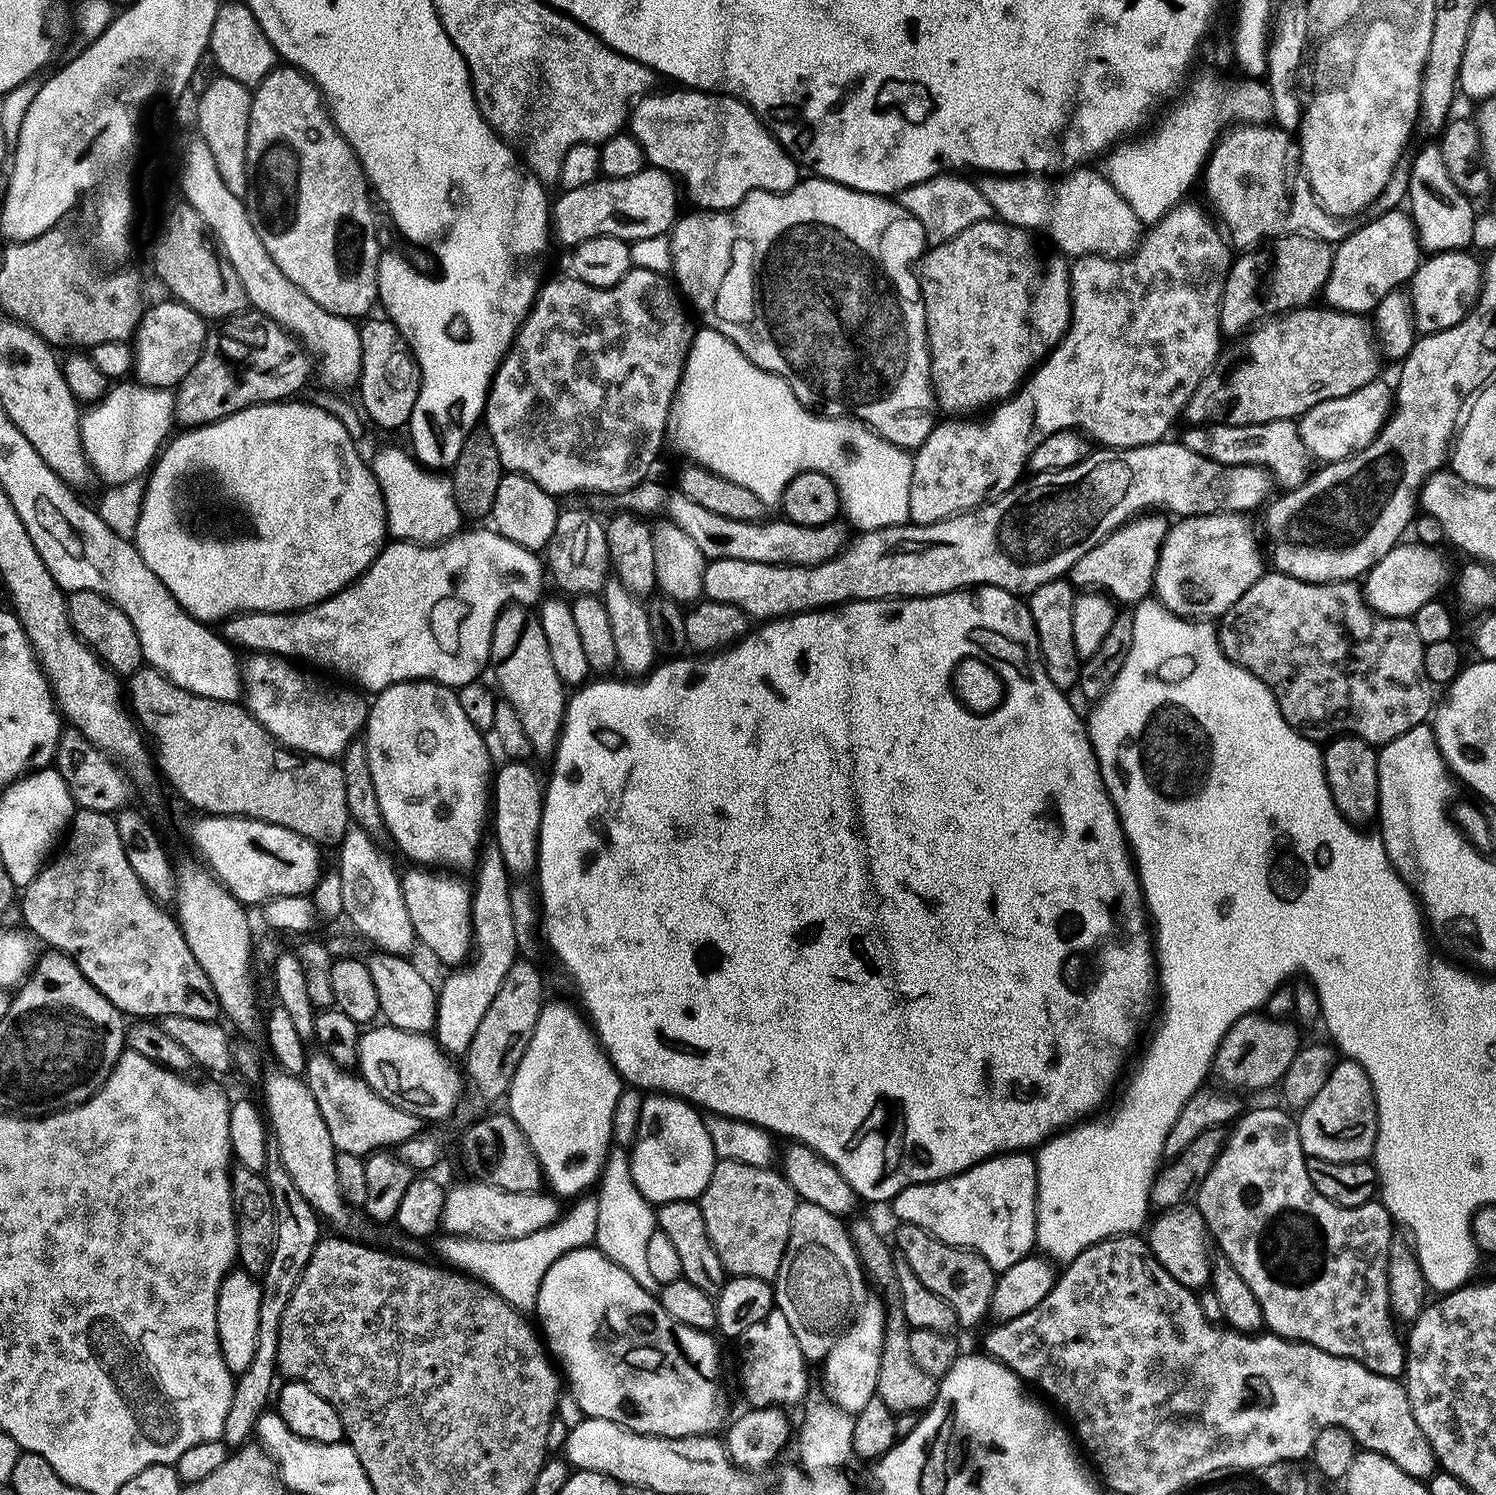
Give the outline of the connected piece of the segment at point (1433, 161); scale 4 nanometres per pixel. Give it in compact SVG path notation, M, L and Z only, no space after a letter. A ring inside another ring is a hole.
M1439 143L1425 144L1428 145L1413 158L1412 169L1408 172L1406 208L1425 253L1459 252L1471 245L1478 212L1472 209L1473 201L1462 190L1458 190L1458 186L1454 186L1454 178L1450 178L1450 170L1446 170Z

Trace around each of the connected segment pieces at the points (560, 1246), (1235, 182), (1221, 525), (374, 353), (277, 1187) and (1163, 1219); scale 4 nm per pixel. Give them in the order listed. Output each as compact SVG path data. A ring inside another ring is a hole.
M583 1193L573 1201L574 1206L563 1213L563 1216L542 1230L535 1231L534 1234L526 1235L524 1238L508 1240L489 1240L483 1237L463 1237L463 1236L441 1236L436 1242L437 1252L444 1256L445 1263L470 1275L473 1279L487 1284L488 1287L499 1294L508 1304L517 1310L531 1309L537 1298L542 1278L545 1277L546 1270L558 1258L564 1256L572 1249L589 1247L596 1234L596 1224L598 1222L599 1198L597 1193Z
M1238 124L1227 129L1212 149L1202 172L1202 184L1216 210L1215 215L1226 224L1229 241L1240 250L1248 250L1279 236L1303 232L1331 244L1337 244L1357 229L1357 223L1347 217L1334 217L1321 206L1300 164L1300 149L1289 132L1265 125Z
M1219 512L1210 516L1186 516L1171 525L1160 548L1156 567L1155 599L1169 608L1176 616L1185 618L1219 618L1223 616L1258 578L1266 571L1266 556L1262 544L1252 533L1252 524L1247 515L1239 512Z
M368 318L359 325L362 362L360 363L360 404L364 412L380 428L403 429L412 417L414 402L418 402L420 368L405 342L404 336L387 318Z
M279 1158L269 1159L263 1168L262 1175L267 1180L270 1194L274 1198L276 1241L274 1250L270 1254L270 1262L259 1281L258 1340L254 1346L254 1356L250 1358L250 1366L246 1366L246 1370L242 1370L235 1377L230 1410L226 1413L222 1439L229 1446L243 1445L253 1433L257 1417L269 1407L270 1397L278 1380L276 1354L282 1314L286 1312L290 1294L294 1294L294 1286L298 1286L306 1270L306 1262L310 1262L310 1254L314 1254L314 1246L322 1238L321 1217L316 1215L310 1202L306 1202L298 1186L294 1186L294 1178L290 1178L283 1161ZM272 1383L274 1383L273 1388Z
M1181 1202L1175 1208L1163 1209L1157 1216L1160 1217L1153 1224L1151 1221L1146 1228L1146 1233L1148 1232L1146 1243L1149 1253L1164 1267L1166 1274L1170 1274L1170 1278L1174 1278L1183 1288L1191 1288L1193 1290L1203 1289L1209 1283L1212 1266L1210 1255L1208 1256L1208 1244L1210 1248L1208 1228L1204 1225L1202 1214L1196 1208L1195 1203Z

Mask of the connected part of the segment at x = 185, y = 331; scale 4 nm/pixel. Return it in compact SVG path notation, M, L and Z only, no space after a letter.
M175 298L160 300L156 305L145 307L144 317L136 328L132 344L134 376L139 383L150 388L175 389L184 383L194 362L202 354L202 346L208 337L209 325L203 316L190 310Z

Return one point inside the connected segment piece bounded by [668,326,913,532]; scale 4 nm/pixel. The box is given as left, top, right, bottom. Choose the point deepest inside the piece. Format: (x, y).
(746, 425)

